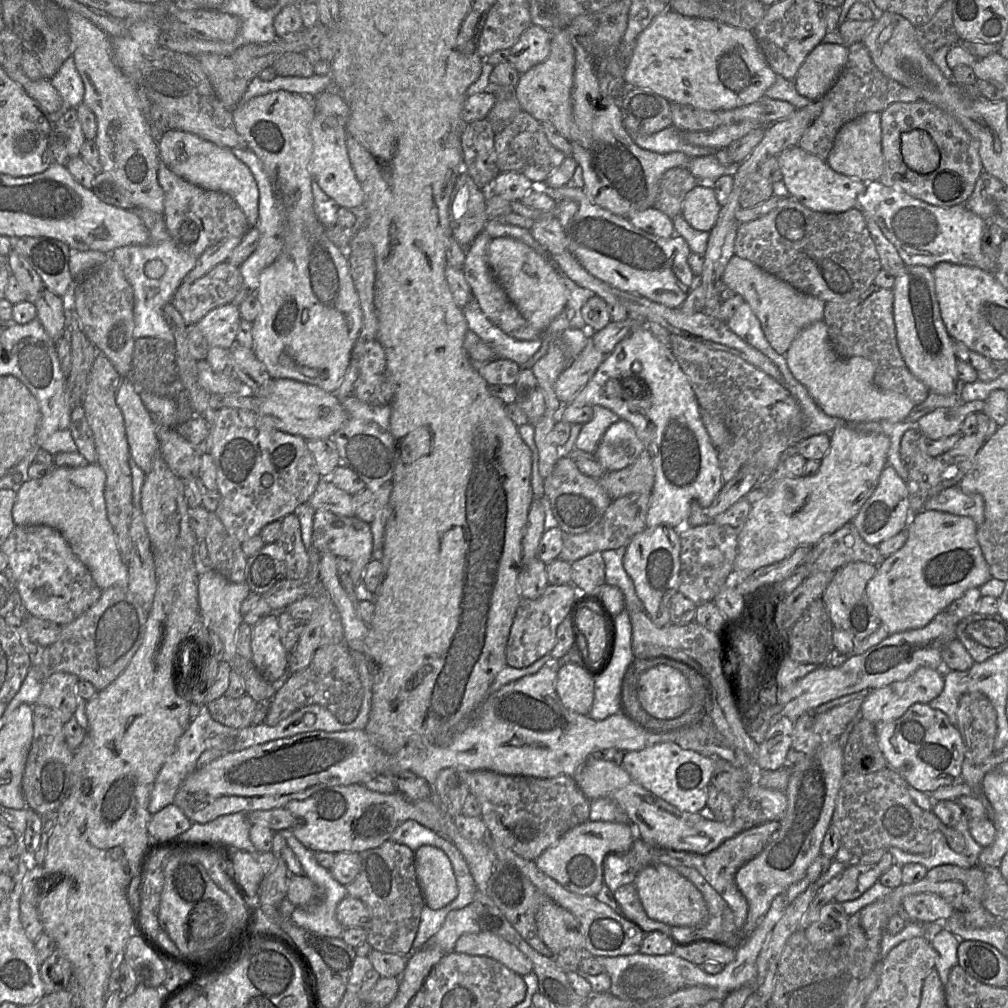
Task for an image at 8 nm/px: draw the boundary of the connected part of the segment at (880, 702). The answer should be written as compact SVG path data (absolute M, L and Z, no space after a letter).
M927 666L920 667L904 680L895 681L886 686L871 690L863 699L860 716L873 724L895 720L915 703L928 704L942 692L943 687L944 674L941 670Z

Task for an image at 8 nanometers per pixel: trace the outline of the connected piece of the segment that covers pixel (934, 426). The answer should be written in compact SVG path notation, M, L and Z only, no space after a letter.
M973 400L956 407L936 408L918 420L917 428L931 440L960 434L966 416L970 413L981 413L984 407L985 401Z

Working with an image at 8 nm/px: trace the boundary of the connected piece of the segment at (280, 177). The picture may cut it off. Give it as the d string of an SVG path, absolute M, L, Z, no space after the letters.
M284 90L270 92L239 103L232 110L232 115L237 132L246 141L248 149L260 160L273 192L285 210L282 252L259 277L256 294L260 313L253 321L252 350L266 367L271 379L292 379L335 394L347 370L351 350L360 334L363 313L347 255L328 238L325 227L314 211L313 177L309 171L313 152L310 125L314 116L314 101L311 97L312 95Z

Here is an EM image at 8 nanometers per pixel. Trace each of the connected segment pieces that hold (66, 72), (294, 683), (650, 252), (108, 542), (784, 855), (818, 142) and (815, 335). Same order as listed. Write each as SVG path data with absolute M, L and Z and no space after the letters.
M72 57L61 65L58 72L50 79L50 82L62 99L61 109L54 114L50 114L53 129L53 124L60 116L83 103L84 84Z
M345 642L327 644L316 650L306 668L287 674L276 685L274 695L268 702L268 711L263 723L274 726L296 710L308 705L318 704L327 708L340 723L349 724L357 717L362 700L363 687L350 649Z
M544 183L541 185L538 185L538 186L543 188L548 193L548 195L550 195L556 202L565 200L565 201L573 201L578 204L578 211L571 218L571 220L564 227L564 229L565 229L567 240L568 240L568 248L569 248L570 252L589 274L591 274L592 276L598 278L599 280L601 280L617 289L643 296L655 303L664 305L668 308L680 308L682 306L682 304L686 301L687 297L689 296L689 293L691 291L691 286L693 283L693 279L694 279L694 275L688 265L688 257L691 254L691 250L690 250L689 245L687 244L686 240L683 237L681 237L677 234L674 234L672 237L669 237L669 238L661 238L661 237L649 234L639 228L636 228L628 220L628 218L615 215L612 212L594 204L588 198L588 196L586 195L586 193L583 189L568 186L567 184L564 186L558 187L558 188L548 188L548 187L544 186Z
M97 463L83 467L56 467L45 477L23 483L12 509L16 526L47 525L56 529L88 568L101 590L112 586L127 587L128 581L128 568L121 558L113 527L107 518L105 483L106 473Z
M838 739L822 744L794 766L785 791L787 808L779 820L778 831L759 855L743 864L735 873L735 884L747 902L747 909L733 941L747 938L766 914L773 899L806 877L808 867L821 854L821 844L831 824L844 774L843 747Z
M855 42L848 46L847 61L835 83L822 98L821 113L811 122L797 146L824 161L833 147L837 132L847 122L868 112L880 113L896 102L919 100L918 95L912 89L886 77L875 66L862 42Z
M824 321L804 328L785 353L787 366L808 391L815 404L827 415L849 423L904 420L914 403L905 395L882 390L874 382L876 365L864 357L842 358L833 350Z

